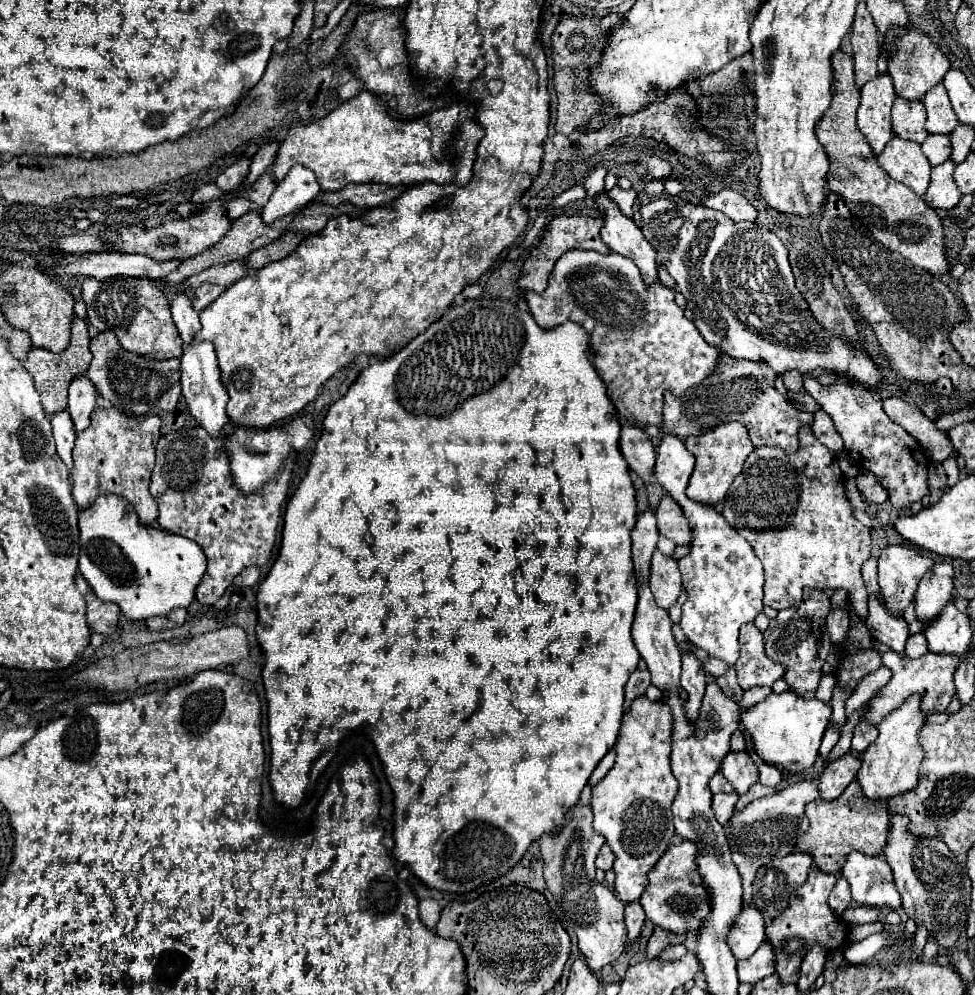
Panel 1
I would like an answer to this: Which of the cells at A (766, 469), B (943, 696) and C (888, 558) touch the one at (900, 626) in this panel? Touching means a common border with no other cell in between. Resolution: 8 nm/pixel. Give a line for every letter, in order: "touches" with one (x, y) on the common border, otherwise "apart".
A: touches (867, 608)
B: touches (898, 653)
C: touches (884, 605)

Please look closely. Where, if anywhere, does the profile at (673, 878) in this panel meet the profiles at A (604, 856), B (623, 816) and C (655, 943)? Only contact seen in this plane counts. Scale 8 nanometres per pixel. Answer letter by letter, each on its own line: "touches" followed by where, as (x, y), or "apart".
A: apart
B: touches (651, 870)
C: touches (670, 931)

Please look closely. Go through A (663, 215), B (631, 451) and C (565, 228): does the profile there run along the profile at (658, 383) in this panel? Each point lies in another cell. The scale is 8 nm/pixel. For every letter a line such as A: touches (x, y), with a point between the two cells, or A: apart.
A: touches (704, 338)
B: touches (634, 426)
C: touches (557, 260)

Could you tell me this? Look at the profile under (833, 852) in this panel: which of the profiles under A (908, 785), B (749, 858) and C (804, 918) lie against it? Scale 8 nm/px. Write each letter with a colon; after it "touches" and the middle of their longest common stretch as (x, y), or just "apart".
A: touches (865, 796)
B: touches (808, 822)
C: touches (822, 871)

